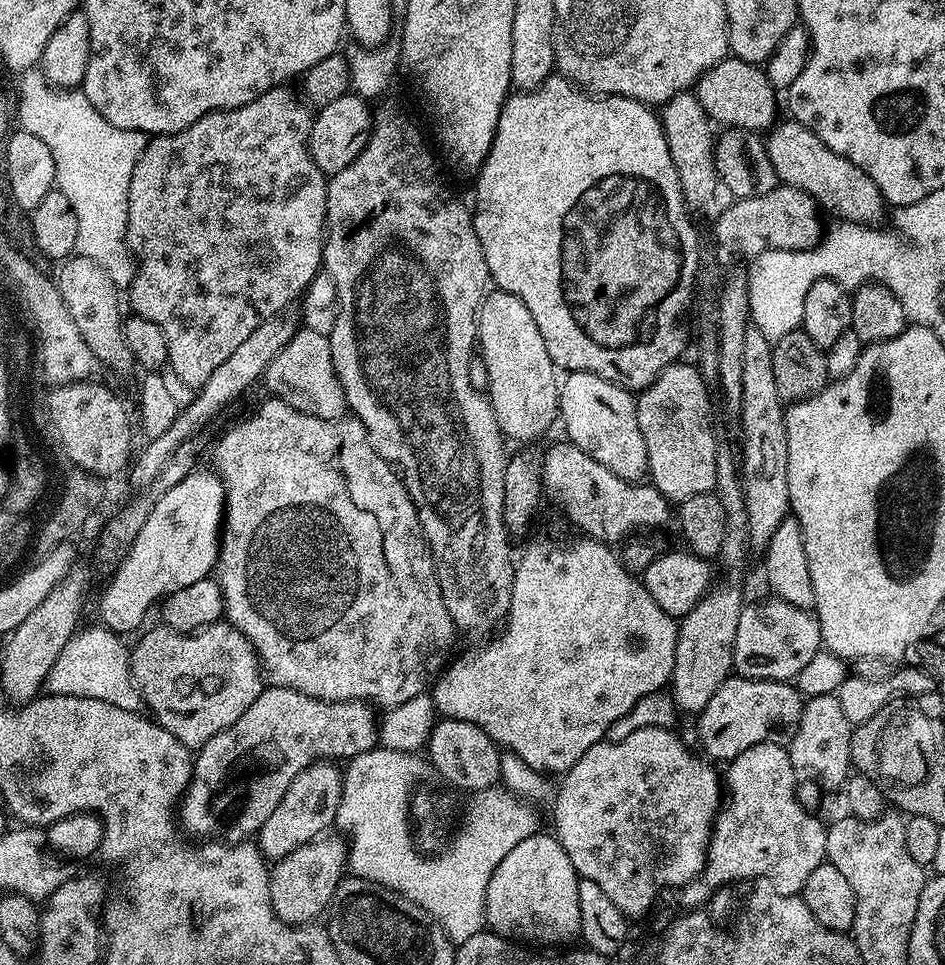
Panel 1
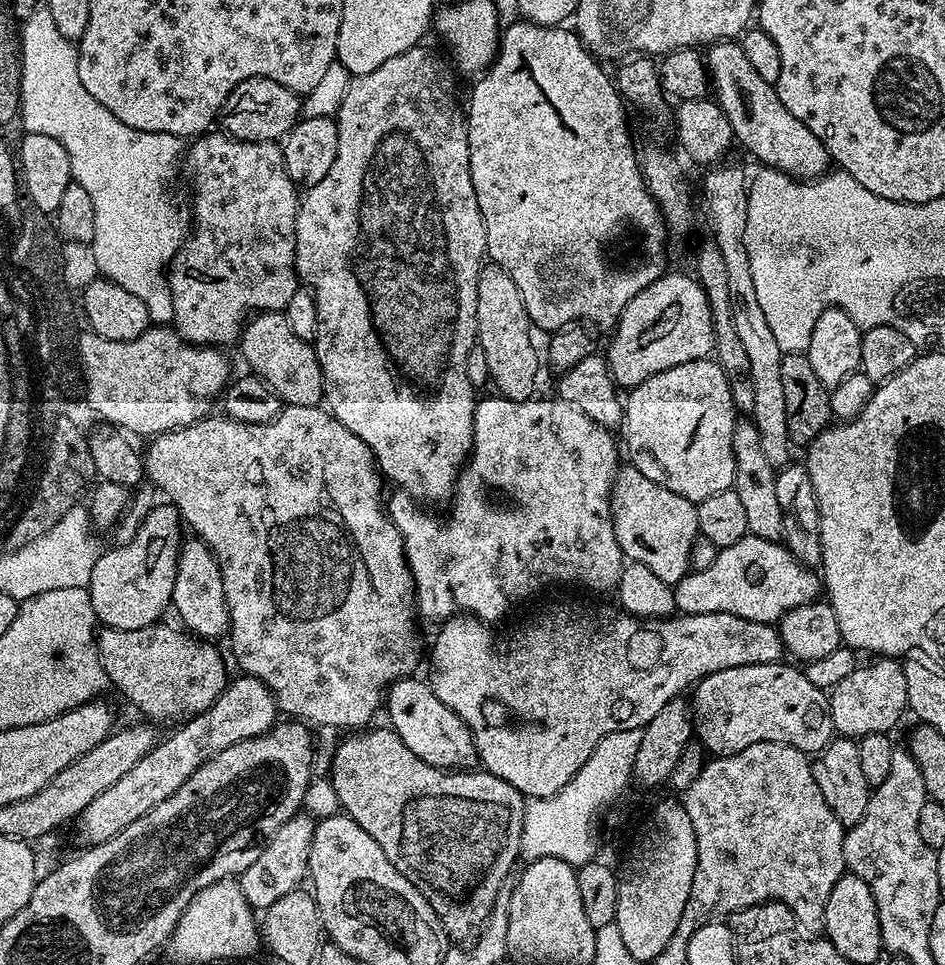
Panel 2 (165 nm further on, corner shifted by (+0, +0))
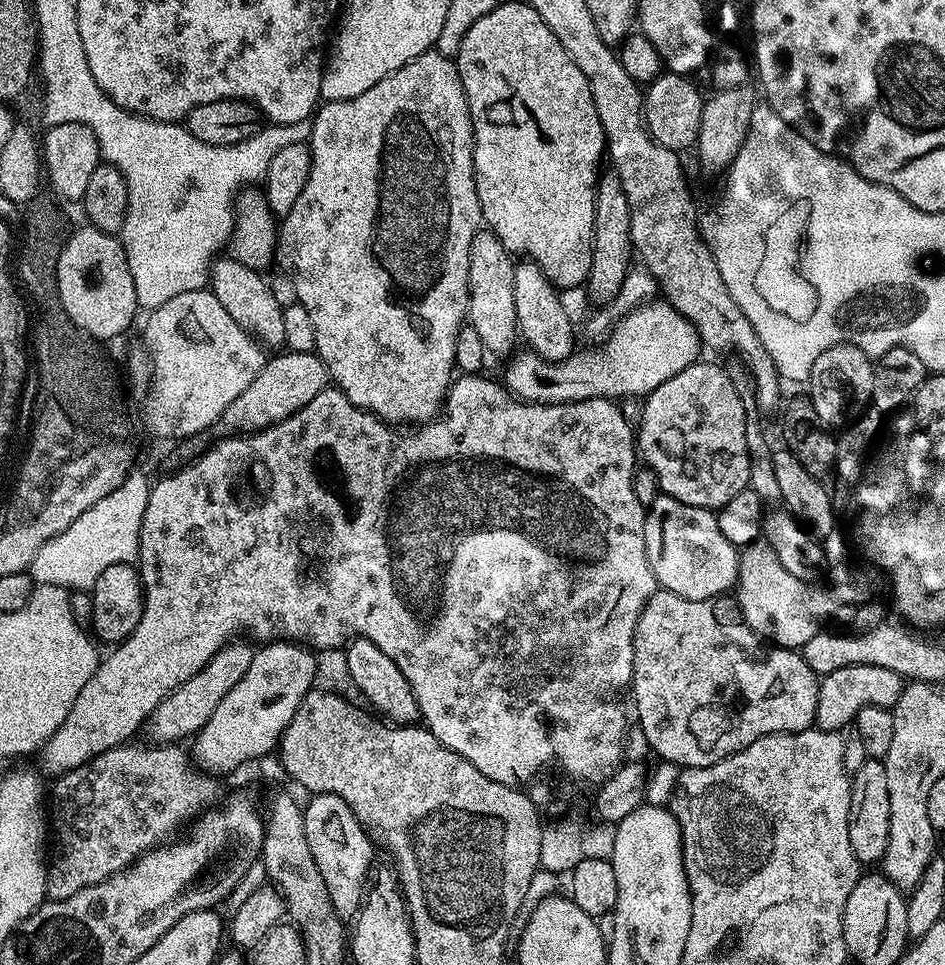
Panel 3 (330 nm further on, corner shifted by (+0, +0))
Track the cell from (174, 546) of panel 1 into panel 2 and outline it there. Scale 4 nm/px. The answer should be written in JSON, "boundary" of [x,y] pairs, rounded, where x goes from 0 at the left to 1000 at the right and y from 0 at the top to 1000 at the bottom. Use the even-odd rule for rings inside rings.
{"boundary":[[[170,520],[166,526],[151,532],[144,553],[138,560],[130,561],[128,568],[119,568],[115,572],[107,571],[102,578],[102,585],[93,604],[93,615],[97,621],[97,630],[102,634],[103,644],[109,650],[125,653],[150,653],[154,649],[166,646],[174,633],[179,633],[184,616],[184,599],[188,591],[190,565],[193,563],[193,540],[190,530],[177,520]]]}

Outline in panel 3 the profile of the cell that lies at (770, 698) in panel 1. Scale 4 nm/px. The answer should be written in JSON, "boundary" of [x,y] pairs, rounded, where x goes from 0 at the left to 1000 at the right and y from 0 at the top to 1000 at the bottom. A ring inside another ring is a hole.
{"boundary":[[[696,611],[686,621],[685,628],[681,629],[680,636],[671,657],[671,698],[667,710],[667,721],[673,724],[671,730],[671,742],[677,745],[676,758],[684,761],[684,769],[691,780],[695,779],[703,788],[708,788],[711,792],[720,792],[721,797],[742,796],[751,794],[756,790],[764,790],[764,785],[775,783],[781,777],[794,773],[794,769],[802,769],[802,765],[823,761],[824,759],[848,759],[860,753],[863,749],[863,733],[866,732],[867,715],[869,706],[863,696],[851,685],[850,679],[846,675],[837,672],[824,669],[814,670],[814,676],[808,676],[805,680],[796,680],[796,675],[800,672],[802,660],[790,647],[780,645],[780,647],[769,647],[766,642],[758,639],[754,627],[747,622],[727,622],[712,613]]]}

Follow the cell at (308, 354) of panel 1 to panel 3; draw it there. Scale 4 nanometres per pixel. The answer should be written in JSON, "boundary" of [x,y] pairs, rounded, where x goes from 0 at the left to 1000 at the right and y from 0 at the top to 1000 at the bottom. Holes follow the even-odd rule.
{"boundary":[[[237,263],[237,266],[225,268],[222,275],[222,301],[235,313],[239,325],[252,334],[252,338],[261,340],[270,346],[280,358],[299,358],[301,347],[298,346],[299,318],[288,304],[288,295],[281,289],[278,290],[272,279],[260,276],[256,272],[247,269],[244,264]]]}

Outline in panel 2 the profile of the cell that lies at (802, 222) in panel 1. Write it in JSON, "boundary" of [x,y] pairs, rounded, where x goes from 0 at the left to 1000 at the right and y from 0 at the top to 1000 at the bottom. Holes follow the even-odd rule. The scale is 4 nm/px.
{"boundary":[[[710,282],[697,286],[674,305],[647,341],[648,353],[643,356],[641,372],[648,393],[657,403],[671,403],[684,396],[684,392],[701,388],[701,383],[754,368],[756,338],[744,296],[731,285],[719,286]]]}

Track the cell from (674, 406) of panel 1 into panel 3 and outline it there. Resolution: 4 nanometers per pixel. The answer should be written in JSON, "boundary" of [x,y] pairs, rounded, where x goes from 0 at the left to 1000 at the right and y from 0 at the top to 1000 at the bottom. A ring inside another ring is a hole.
{"boundary":[[[738,375],[726,379],[726,383],[722,383],[722,388],[713,388],[713,392],[701,396],[701,400],[696,400],[690,406],[686,407],[684,413],[680,416],[680,419],[683,418],[681,425],[677,429],[677,444],[675,439],[675,468],[679,474],[680,480],[693,489],[697,499],[697,509],[702,513],[711,514],[717,520],[726,520],[730,524],[761,528],[765,522],[772,520],[772,516],[777,516],[777,512],[781,512],[781,508],[793,505],[794,470],[790,469],[789,462],[790,433],[787,429],[785,412],[782,410],[782,404],[775,397],[774,389],[769,384],[766,387],[758,377],[745,376]]]}

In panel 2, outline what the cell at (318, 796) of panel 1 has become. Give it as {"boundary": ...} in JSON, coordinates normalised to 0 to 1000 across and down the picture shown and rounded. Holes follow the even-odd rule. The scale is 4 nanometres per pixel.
{"boundary":[[[326,844],[308,846],[294,860],[284,869],[284,876],[265,893],[265,897],[252,909],[252,915],[256,926],[260,926],[260,935],[269,943],[281,943],[294,935],[303,926],[314,923],[317,916],[323,915],[326,908],[326,894],[328,893],[328,873],[332,868],[332,860],[335,851]]]}

